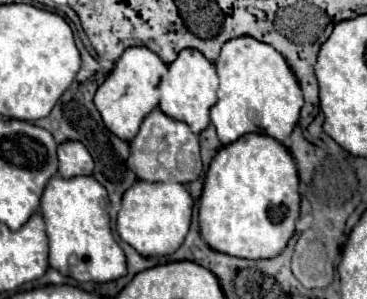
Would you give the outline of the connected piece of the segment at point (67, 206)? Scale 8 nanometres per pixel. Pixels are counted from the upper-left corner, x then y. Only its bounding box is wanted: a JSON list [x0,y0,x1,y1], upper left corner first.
[40,177,126,283]

